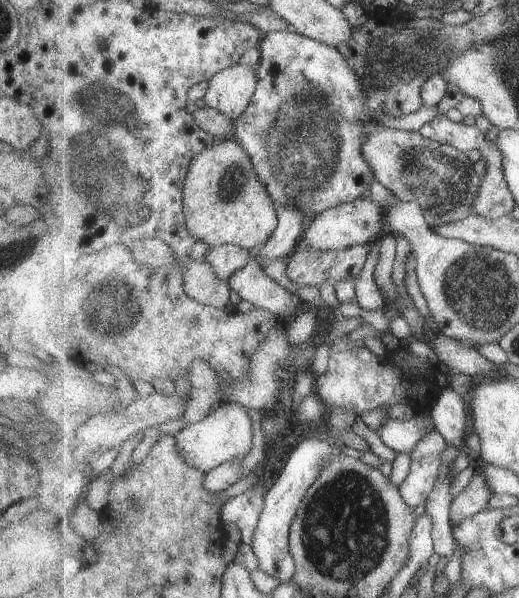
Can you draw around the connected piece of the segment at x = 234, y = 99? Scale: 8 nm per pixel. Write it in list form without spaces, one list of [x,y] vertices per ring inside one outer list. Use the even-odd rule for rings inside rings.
[[[242,63],[224,69],[211,81],[206,106],[237,120],[248,107],[257,91],[259,78],[257,68]]]

